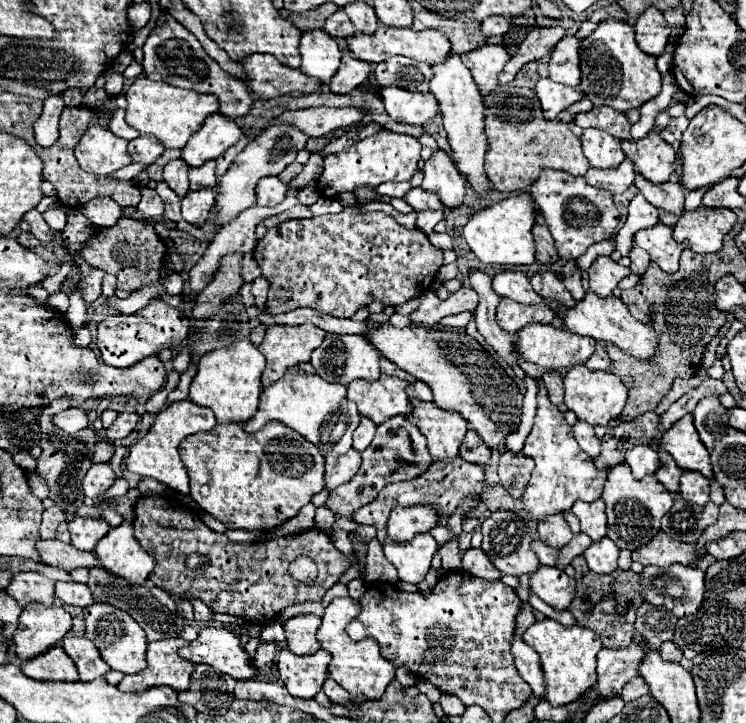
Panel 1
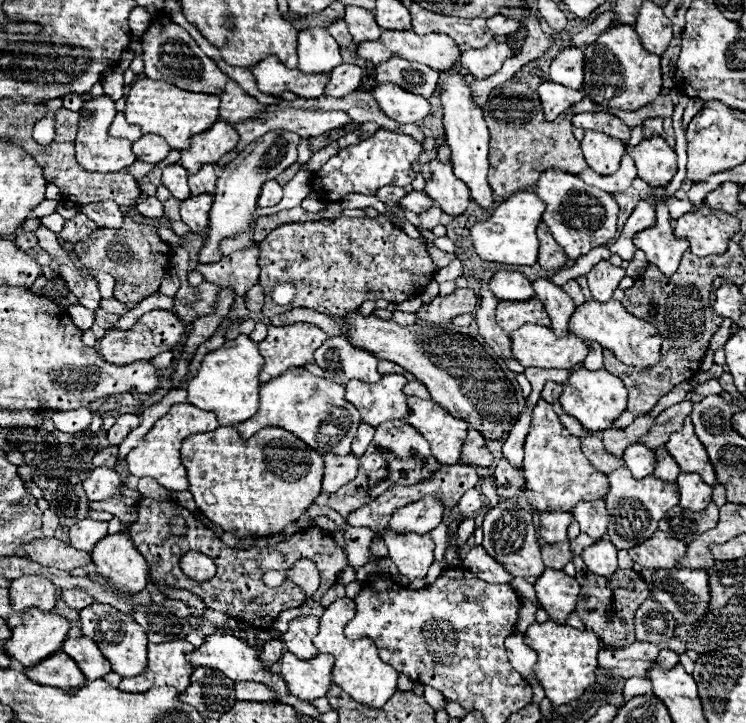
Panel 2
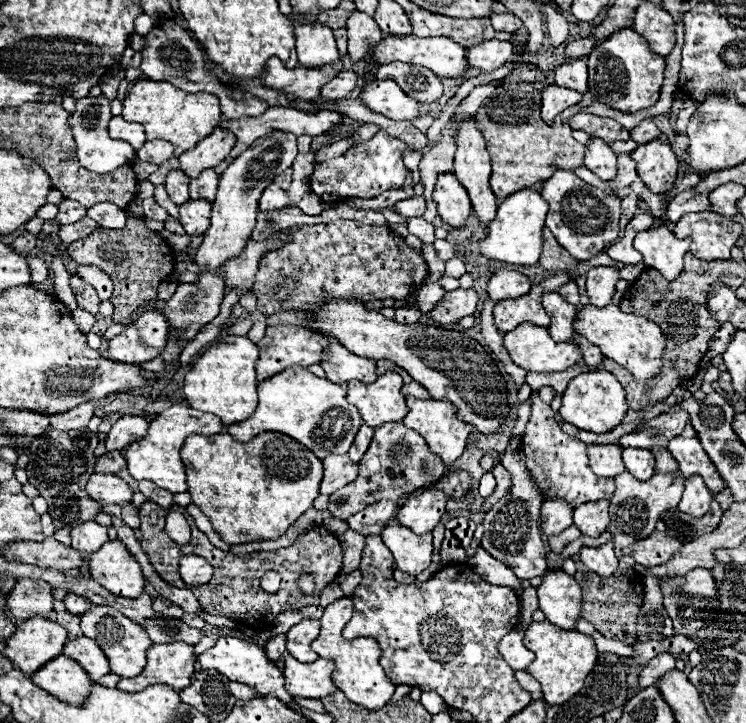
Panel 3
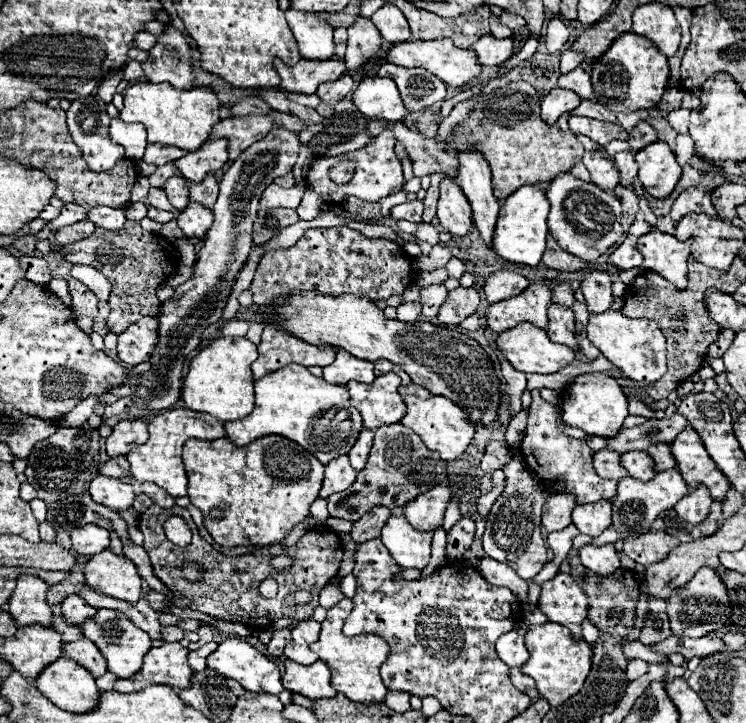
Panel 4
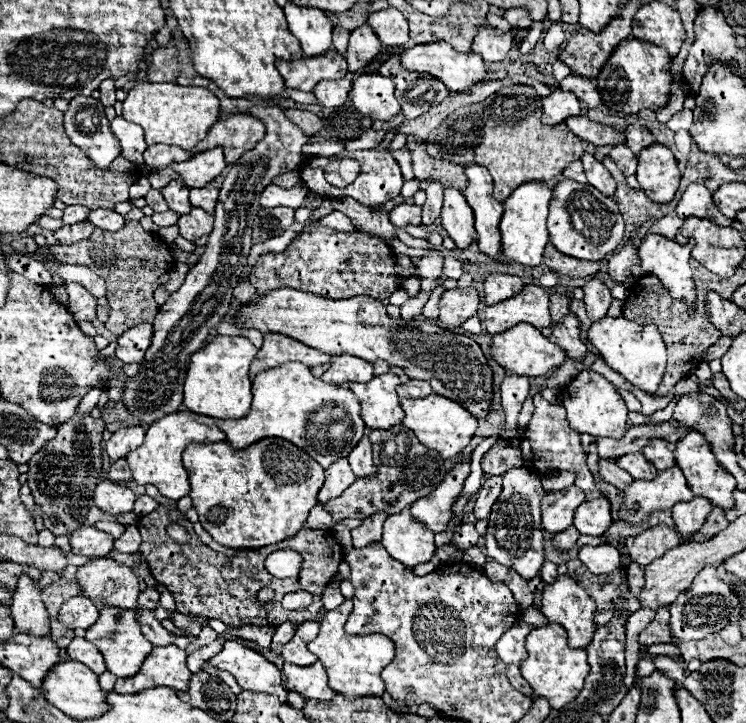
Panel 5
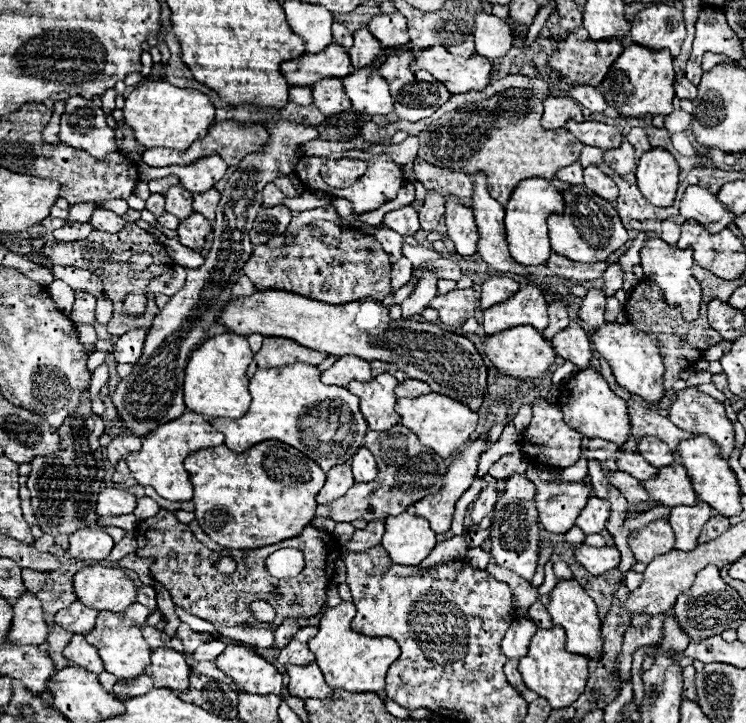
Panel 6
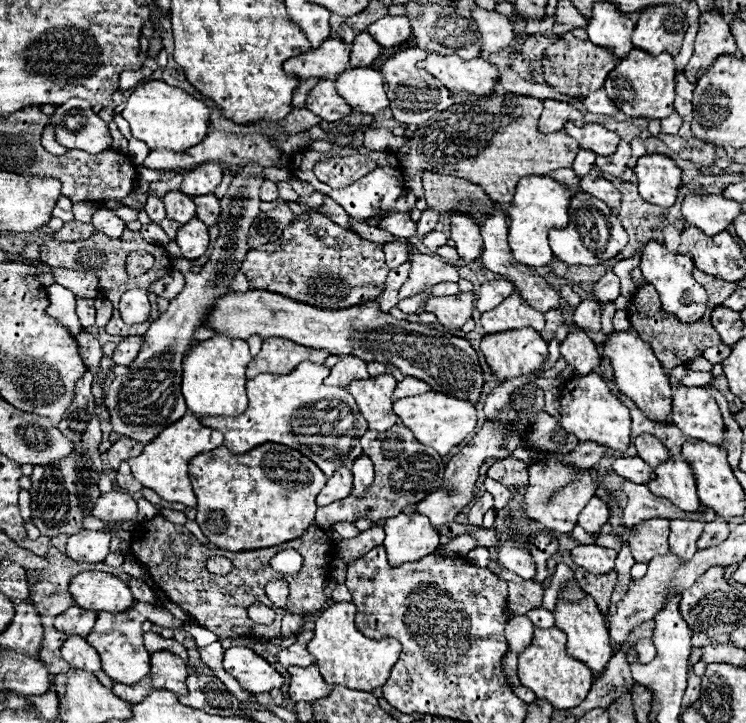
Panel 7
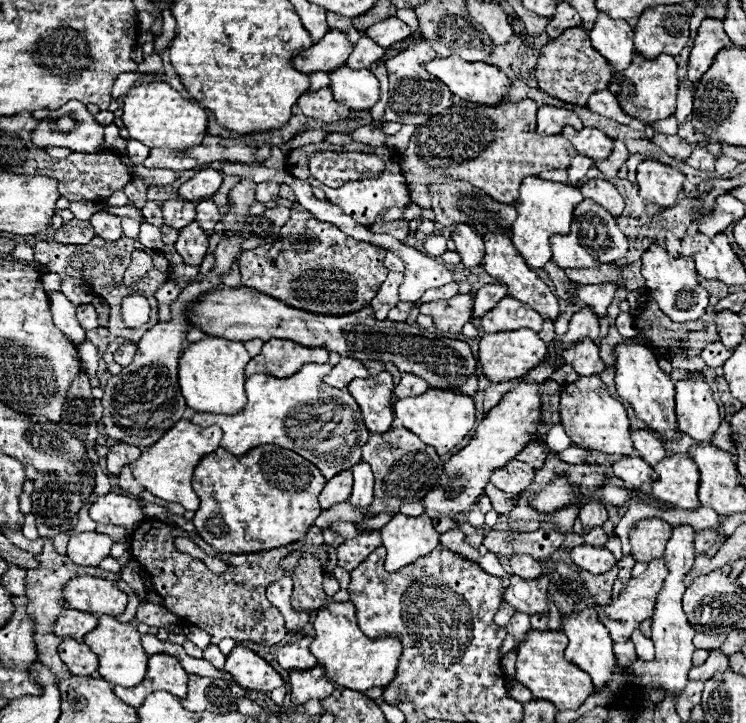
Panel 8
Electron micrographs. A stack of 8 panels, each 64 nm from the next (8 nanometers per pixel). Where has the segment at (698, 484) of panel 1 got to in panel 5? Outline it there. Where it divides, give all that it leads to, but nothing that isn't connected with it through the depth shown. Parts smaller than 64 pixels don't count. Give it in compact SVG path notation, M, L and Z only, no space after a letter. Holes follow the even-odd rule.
M694 496L688 502L678 502L672 508L672 516L674 516L678 532L686 538L692 532L696 532L698 528L702 528L710 510L712 510L712 504L710 504L710 500L706 500L706 496Z

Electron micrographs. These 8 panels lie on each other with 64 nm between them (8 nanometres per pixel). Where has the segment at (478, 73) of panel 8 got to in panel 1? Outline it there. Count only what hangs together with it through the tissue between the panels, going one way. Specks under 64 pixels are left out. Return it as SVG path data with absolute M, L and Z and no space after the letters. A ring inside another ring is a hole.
M380 24L374 34L356 32L356 34L348 36L346 44L348 44L350 54L354 58L368 60L368 62L380 62L380 60L386 60L386 56L402 54L402 56L416 58L416 60L422 60L426 64L432 64L432 62L442 62L450 54L450 42L438 30L420 30L420 32L416 32L416 30L410 30L410 28L390 28L390 26L384 26L384 24Z

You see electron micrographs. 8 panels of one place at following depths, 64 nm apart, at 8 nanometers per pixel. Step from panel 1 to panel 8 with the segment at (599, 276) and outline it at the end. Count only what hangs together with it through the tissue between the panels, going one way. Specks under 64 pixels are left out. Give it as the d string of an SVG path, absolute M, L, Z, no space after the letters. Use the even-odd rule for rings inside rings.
M590 306L580 308L580 310L572 316L568 332L562 336L560 352L562 352L568 344L574 344L574 342L578 342L578 340L582 340L582 338L590 338L590 340L598 338L598 332L600 332L600 328L598 328L598 316L594 316L594 312L590 310Z

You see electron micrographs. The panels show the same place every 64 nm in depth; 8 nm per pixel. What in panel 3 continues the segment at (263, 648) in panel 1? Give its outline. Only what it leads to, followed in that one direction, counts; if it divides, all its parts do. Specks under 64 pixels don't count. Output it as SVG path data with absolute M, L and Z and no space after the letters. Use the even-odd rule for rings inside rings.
M276 634L268 640L266 644L266 656L270 660L278 660L282 654L286 652L286 636L284 634Z

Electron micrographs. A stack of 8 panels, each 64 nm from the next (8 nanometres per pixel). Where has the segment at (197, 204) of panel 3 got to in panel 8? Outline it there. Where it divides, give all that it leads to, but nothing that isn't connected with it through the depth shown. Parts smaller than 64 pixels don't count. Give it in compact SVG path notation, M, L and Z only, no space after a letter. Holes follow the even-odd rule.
M192 222L180 230L180 236L178 236L174 248L184 258L186 264L200 266L202 258L208 252L208 234L200 228L198 222Z

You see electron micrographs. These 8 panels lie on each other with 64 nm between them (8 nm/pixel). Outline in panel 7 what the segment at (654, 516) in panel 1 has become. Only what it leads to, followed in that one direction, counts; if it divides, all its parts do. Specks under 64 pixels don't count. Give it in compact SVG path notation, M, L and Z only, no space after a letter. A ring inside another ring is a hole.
M670 458L666 464L656 468L656 478L648 482L652 494L670 500L674 506L686 512L700 508L696 496L696 480L684 458Z

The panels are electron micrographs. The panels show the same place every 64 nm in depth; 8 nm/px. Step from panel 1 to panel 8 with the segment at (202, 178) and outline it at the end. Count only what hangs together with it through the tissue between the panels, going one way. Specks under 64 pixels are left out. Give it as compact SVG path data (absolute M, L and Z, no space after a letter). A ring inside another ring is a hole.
M204 198L204 200L200 200L200 202L196 204L196 212L198 212L196 222L204 228L204 232L206 232L208 236L214 234L214 226L216 226L216 222L220 220L220 208L218 208L210 198Z

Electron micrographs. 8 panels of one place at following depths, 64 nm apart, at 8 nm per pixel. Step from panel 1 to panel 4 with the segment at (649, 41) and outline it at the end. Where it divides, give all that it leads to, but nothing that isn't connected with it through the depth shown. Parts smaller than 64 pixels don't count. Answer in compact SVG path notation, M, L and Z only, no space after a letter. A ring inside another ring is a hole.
M650 2L634 10L632 32L648 38L664 56L674 56L680 44L680 26L674 18L674 12L660 4Z

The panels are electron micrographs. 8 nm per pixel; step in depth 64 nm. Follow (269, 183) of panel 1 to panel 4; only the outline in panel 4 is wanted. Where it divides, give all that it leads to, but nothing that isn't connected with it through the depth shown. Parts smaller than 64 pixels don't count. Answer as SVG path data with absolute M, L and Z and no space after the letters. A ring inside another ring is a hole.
M270 184L262 198L260 198L260 208L290 208L296 209L304 195L304 188L294 186L294 188L280 188L276 184Z

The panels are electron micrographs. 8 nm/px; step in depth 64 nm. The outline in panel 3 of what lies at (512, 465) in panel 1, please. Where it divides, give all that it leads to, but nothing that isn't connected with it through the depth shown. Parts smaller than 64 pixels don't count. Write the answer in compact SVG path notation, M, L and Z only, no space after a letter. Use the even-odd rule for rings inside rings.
M496 464L496 466L492 468L492 474L496 476L498 486L496 486L494 494L484 500L484 512L486 512L494 502L498 502L502 496L506 496L506 492L510 492L510 486L512 486L512 476L510 476L510 472L508 472L502 464Z

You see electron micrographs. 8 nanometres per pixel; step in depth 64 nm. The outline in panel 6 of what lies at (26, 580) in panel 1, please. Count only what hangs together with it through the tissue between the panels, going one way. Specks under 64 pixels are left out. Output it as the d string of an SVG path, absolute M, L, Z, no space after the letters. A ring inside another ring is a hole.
M26 590L22 596L18 596L12 608L14 620L8 640L14 644L44 644L48 636L48 624L36 594Z

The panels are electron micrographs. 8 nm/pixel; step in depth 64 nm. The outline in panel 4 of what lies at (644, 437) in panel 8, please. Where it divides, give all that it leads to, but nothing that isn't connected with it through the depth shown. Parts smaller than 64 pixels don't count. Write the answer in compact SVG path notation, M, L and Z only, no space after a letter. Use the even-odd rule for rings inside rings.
M654 444L654 446L650 446L646 452L654 458L654 462L656 462L656 472L664 472L664 470L676 468L676 460L674 460L668 444Z

